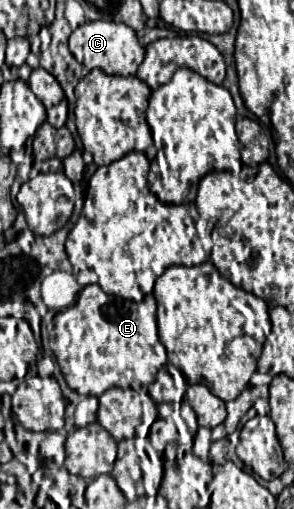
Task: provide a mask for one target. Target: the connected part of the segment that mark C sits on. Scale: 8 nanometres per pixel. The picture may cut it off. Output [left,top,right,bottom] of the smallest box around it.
[69,20,145,76]

